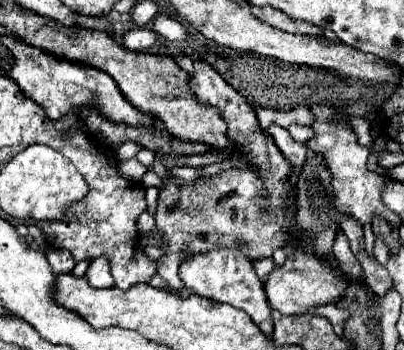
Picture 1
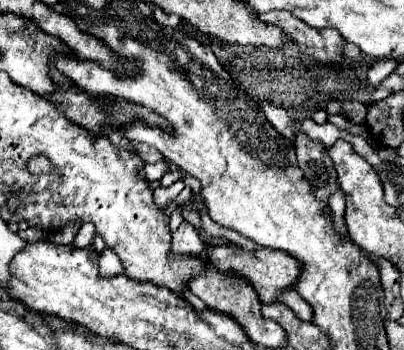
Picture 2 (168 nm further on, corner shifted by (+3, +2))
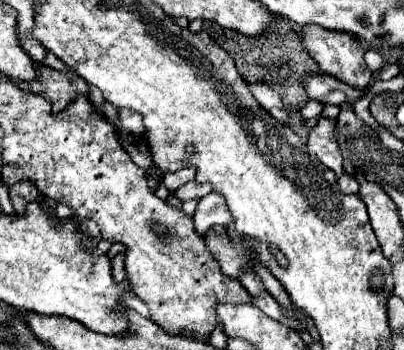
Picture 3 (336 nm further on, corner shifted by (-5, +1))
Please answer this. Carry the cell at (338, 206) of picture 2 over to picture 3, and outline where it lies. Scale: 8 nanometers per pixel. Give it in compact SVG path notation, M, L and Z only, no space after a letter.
M344 174L344 176L338 180L338 186L340 186L340 190L342 190L344 194L356 194L356 192L358 192L358 182L356 182L356 178L350 176L350 174Z

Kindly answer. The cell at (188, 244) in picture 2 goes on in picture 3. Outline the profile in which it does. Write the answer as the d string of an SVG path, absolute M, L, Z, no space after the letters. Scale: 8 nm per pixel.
M210 192L198 202L198 208L194 214L194 228L196 228L196 234L204 238L212 226L228 227L233 220L228 204L226 204L226 198L222 194Z

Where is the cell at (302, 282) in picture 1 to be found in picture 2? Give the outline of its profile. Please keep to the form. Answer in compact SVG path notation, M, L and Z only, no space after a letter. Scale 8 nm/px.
M208 245L206 255L210 263L224 273L232 273L238 277L244 277L258 293L262 303L272 303L278 299L278 295L286 289L290 289L296 283L296 277L300 277L300 263L284 253L284 251L274 251L274 249L254 249L254 251L244 251L238 245Z

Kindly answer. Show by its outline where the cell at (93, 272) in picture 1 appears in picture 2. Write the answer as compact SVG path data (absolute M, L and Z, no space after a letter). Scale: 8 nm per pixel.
M104 249L100 255L100 275L110 277L110 275L120 275L122 273L122 263L118 255L112 249Z

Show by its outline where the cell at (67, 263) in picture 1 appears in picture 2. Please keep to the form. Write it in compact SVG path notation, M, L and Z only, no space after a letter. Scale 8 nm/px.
M84 223L84 225L80 227L80 231L78 231L78 235L76 235L76 239L74 239L72 245L74 245L74 247L86 247L88 243L92 243L94 235L96 235L94 225L92 225L92 223Z

